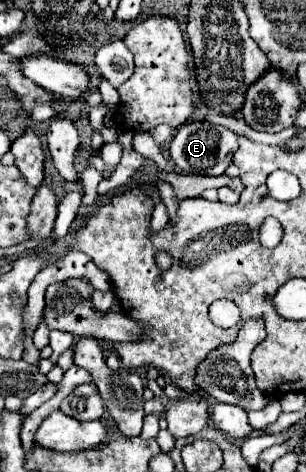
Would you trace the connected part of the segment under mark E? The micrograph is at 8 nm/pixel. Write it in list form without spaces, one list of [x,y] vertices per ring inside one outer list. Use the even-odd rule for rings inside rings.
[[[190,122],[184,124],[172,144],[170,144],[170,158],[180,168],[182,174],[198,174],[198,176],[222,176],[228,164],[232,162],[232,154],[238,148],[238,138],[232,130],[212,124],[212,122]]]

